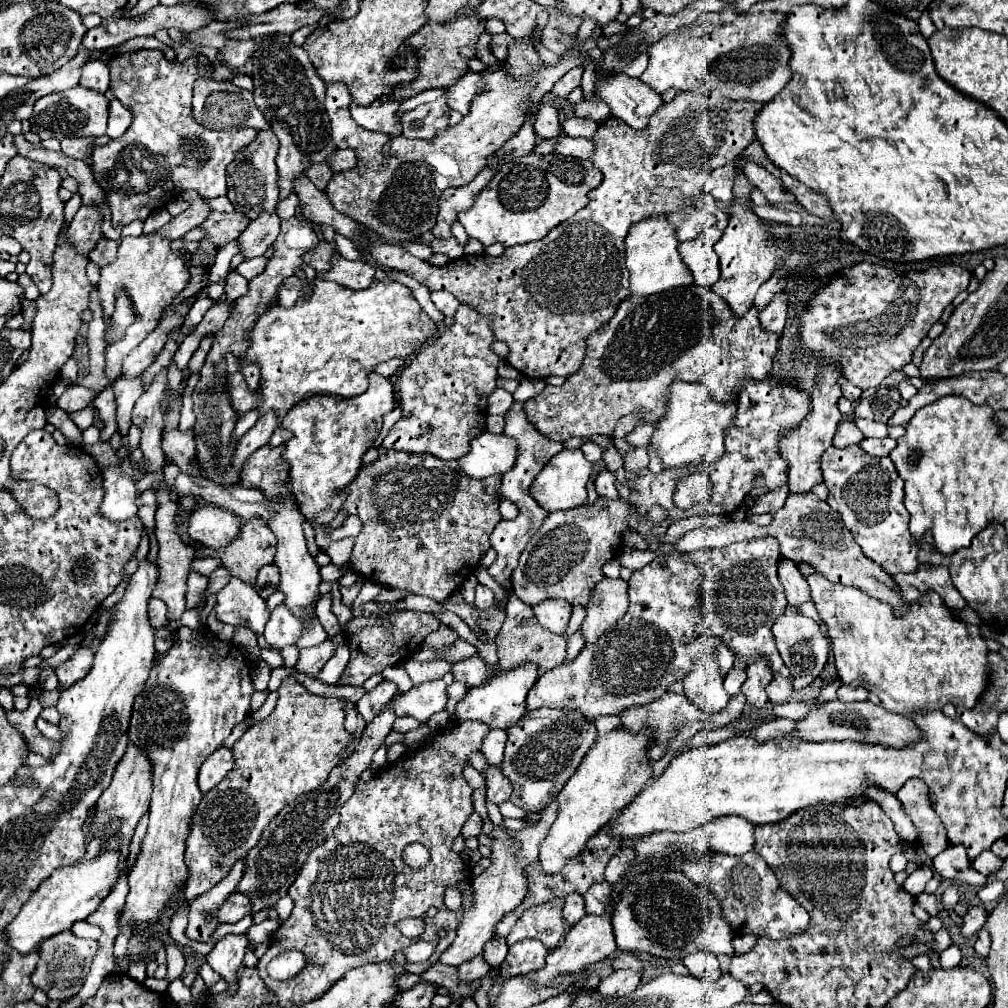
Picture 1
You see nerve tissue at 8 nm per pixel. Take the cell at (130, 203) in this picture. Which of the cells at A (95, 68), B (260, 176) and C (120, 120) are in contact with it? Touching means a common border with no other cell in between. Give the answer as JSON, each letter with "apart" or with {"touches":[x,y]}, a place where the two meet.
{"A":{"touches":[109,73]},"B":{"touches":[233,160]},"C":{"touches":[131,117]}}

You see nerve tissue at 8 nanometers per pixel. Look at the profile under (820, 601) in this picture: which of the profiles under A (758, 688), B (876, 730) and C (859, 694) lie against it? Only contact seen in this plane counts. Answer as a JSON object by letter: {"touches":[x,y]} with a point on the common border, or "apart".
{"A":"apart","B":{"touches":[895,712]},"C":{"touches":[857,683]}}

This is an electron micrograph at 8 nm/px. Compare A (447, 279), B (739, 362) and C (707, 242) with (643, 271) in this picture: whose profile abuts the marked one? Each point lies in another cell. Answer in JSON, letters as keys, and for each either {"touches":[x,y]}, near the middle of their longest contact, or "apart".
{"A":{"touches":[624,247]},"B":{"touches":[660,292]},"C":{"touches":[684,263]}}

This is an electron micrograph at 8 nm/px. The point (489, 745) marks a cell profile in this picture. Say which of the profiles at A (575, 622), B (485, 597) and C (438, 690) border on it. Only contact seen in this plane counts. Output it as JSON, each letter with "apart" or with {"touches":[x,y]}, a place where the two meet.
{"A":"apart","B":"apart","C":"apart"}

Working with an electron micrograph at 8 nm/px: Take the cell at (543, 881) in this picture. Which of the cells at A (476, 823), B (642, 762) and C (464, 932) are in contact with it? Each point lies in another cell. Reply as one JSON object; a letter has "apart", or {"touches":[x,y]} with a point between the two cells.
{"A":"apart","B":{"touches":[571,858]},"C":{"touches":[519,904]}}

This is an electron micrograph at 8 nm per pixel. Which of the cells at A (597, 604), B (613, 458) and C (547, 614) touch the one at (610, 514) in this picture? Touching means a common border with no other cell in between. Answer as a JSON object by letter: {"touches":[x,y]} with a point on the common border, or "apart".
{"A":{"touches":[592,589]},"B":"apart","C":{"touches":[554,597]}}

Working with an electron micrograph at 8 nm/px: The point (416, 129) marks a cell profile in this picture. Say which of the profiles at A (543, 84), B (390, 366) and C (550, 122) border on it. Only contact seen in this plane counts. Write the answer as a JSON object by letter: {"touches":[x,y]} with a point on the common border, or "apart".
{"A":{"touches":[421,138]},"B":"apart","C":"apart"}

